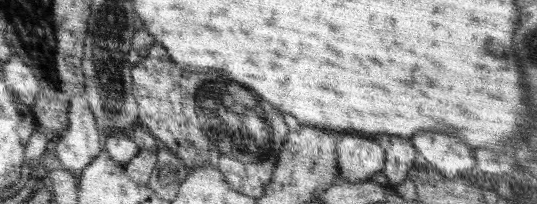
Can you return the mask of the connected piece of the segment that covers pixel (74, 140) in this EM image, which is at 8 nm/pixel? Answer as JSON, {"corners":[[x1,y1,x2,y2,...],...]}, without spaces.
{"corners":[[86,94,72,98,69,110,69,128,51,145,56,150,56,165,80,174,93,158,104,150,103,136]]}

